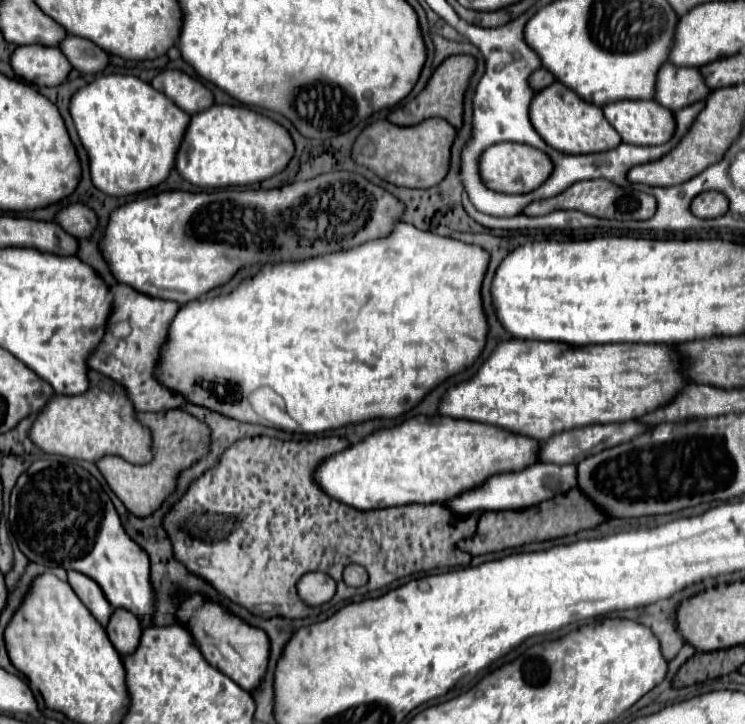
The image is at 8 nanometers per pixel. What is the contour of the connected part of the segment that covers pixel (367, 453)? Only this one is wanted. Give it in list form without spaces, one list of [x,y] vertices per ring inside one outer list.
[[[420,414],[420,418],[408,418],[392,428],[380,428],[358,444],[344,448],[340,454],[324,458],[324,462],[318,462],[316,470],[312,472],[312,480],[324,494],[356,510],[374,510],[416,502],[442,504],[450,494],[458,494],[458,490],[470,490],[470,486],[478,486],[478,482],[482,482],[482,478],[490,478],[490,474],[502,474],[502,470],[520,470],[522,466],[534,464],[530,454],[534,454],[536,444],[538,442],[532,438],[514,438],[514,434],[502,434],[502,430],[494,430],[494,426],[478,426],[478,422],[458,422],[454,418]]]

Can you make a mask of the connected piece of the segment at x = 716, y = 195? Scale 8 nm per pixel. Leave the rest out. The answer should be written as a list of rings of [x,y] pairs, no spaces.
[[[702,192],[698,194],[692,204],[690,204],[690,212],[696,214],[698,218],[716,218],[716,216],[722,216],[726,214],[726,196],[722,196],[720,192]]]

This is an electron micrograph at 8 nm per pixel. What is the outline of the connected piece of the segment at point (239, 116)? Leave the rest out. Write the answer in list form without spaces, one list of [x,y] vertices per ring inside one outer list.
[[[214,104],[192,114],[176,152],[174,168],[186,182],[202,188],[246,186],[282,172],[292,154],[292,138],[280,124],[244,106]]]

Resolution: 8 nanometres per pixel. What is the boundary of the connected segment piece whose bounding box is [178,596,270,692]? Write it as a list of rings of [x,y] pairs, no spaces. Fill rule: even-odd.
[[[200,596],[188,598],[180,606],[178,620],[184,622],[188,630],[192,630],[196,642],[200,642],[200,650],[204,658],[210,664],[214,664],[220,672],[224,672],[228,678],[232,678],[240,688],[254,692],[262,686],[268,670],[268,656],[270,656],[270,640],[264,630],[240,622],[240,618],[228,614],[222,606],[204,602]]]

